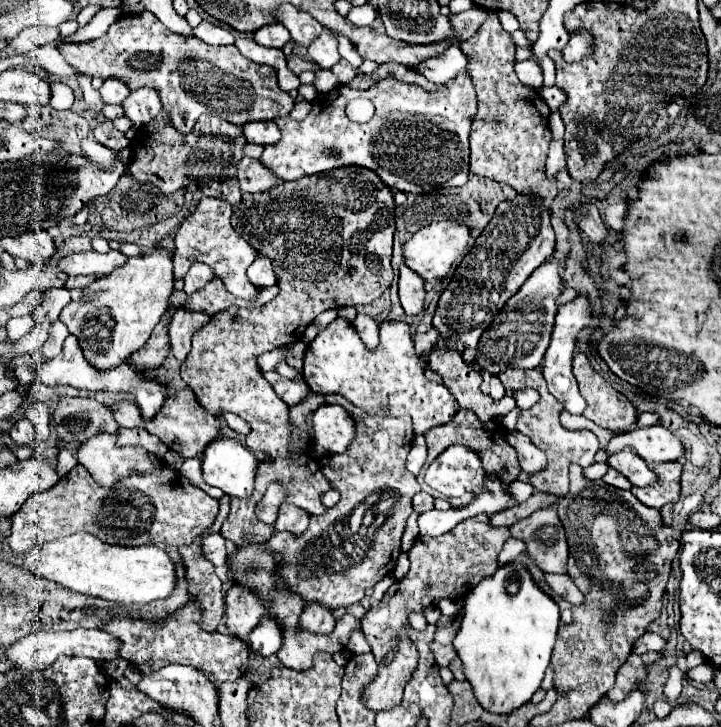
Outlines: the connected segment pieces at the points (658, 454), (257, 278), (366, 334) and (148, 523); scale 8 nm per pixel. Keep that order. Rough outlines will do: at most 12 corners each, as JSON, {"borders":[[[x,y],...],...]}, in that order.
{"borders":[[[660,424],[615,435],[610,455],[632,448],[646,464],[672,462],[682,442]],[[256,256],[248,280],[258,286],[274,286],[276,276],[266,256]],[[358,314],[352,324],[368,348],[376,348],[378,330],[374,319]],[[162,464],[102,488],[74,466],[12,516],[16,554],[78,530],[186,546],[218,500]]]}

